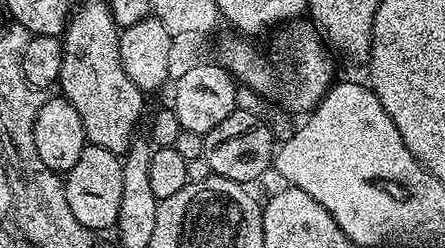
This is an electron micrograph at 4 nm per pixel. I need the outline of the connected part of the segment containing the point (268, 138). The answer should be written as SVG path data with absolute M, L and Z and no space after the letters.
M243 109L225 117L217 129L203 136L203 158L209 163L211 173L244 185L251 185L254 179L272 170L276 150L277 139L271 136L266 121Z

